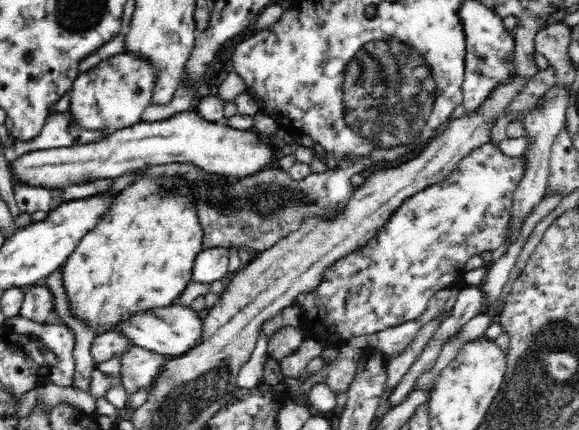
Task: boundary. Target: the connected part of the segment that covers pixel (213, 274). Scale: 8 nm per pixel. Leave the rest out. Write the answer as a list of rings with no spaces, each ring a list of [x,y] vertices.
[[[215,247],[201,251],[195,259],[192,276],[194,282],[211,285],[221,280],[233,268],[228,249]]]

